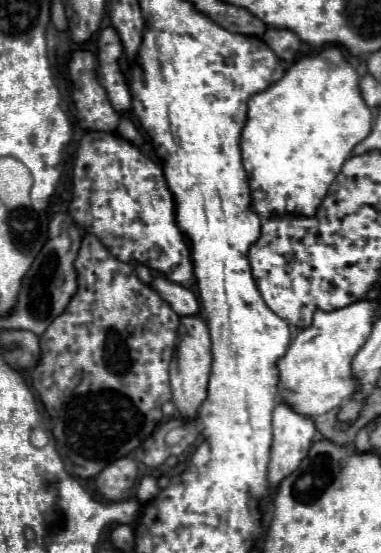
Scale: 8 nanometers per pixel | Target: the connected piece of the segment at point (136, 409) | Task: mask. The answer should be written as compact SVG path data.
M84 235L76 269L78 293L72 297L66 311L56 317L40 337L42 359L32 373L32 383L50 417L56 449L64 459L66 471L78 479L92 479L108 463L138 449L164 419L162 403L170 399L168 365L174 355L180 317L150 285L140 283L134 265L112 257L94 235Z

